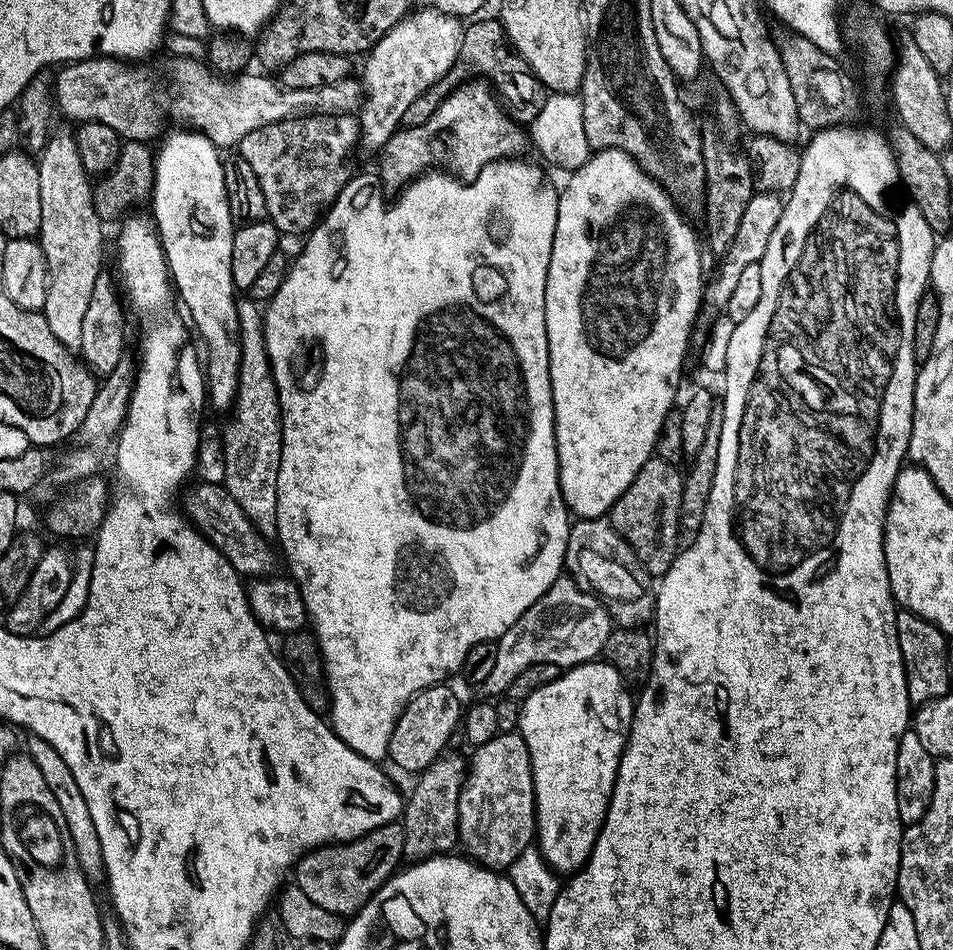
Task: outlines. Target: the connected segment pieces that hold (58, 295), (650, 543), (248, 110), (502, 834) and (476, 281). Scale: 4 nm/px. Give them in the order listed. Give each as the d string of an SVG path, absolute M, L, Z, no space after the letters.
M49 135L48 143L39 153L38 167L42 190L42 226L38 239L46 254L48 267L48 289L42 311L50 326L50 334L54 334L56 341L63 348L76 350L82 342L82 318L86 318L86 306L90 306L94 286L102 276L102 217L96 210L90 177L84 171L82 158L78 156L75 135Z
M654 454L644 463L642 470L638 470L634 482L626 486L626 490L612 507L610 519L614 530L618 530L630 550L634 550L638 562L647 570L649 577L664 576L677 558L676 543L682 537L680 507L683 485L681 469Z
M173 59L168 68L168 85L164 88L164 104L168 112L177 120L177 125L193 132L201 132L210 142L221 150L235 149L250 130L259 130L261 126L270 126L274 122L296 120L300 116L347 116L359 113L364 102L364 85L355 75L334 82L334 86L322 86L318 90L290 90L268 76L248 76L237 74L231 78L219 75L207 63L198 60Z
M514 731L501 732L499 736L490 738L490 742L475 745L473 752L476 753L472 760L470 756L470 767L458 802L458 844L471 859L484 868L507 870L514 858L522 854L522 850L533 847L536 835L536 795L530 750L519 731Z
M505 158L505 159L503 159L503 160L495 160L495 161L494 161L494 163L492 163L492 164L488 164L488 165L487 165L487 166L486 166L486 167L484 167L484 168L483 168L483 170L481 170L481 172L479 172L479 174L477 174L477 175L476 175L476 177L475 177L475 178L474 178L474 179L472 179L472 180L469 180L469 181L467 181L467 182L465 182L465 181L463 181L463 180L461 180L461 179L459 179L459 178L457 178L457 177L455 177L455 176L453 176L453 175L451 175L451 174L449 174L449 173L447 173L447 172L445 172L445 171L443 171L443 170L429 170L429 171L427 171L427 172L425 172L425 173L423 173L423 174L421 174L421 175L419 175L419 176L417 176L417 177L416 177L416 179L415 179L415 180L413 180L413 181L411 181L411 183L409 183L409 184L408 184L408 185L407 185L407 187L405 187L405 188L404 188L404 189L403 189L403 191L401 191L401 192L400 192L400 193L399 193L399 195L397 195L397 196L400 196L400 195L401 195L401 196L400 196L400 197L398 197L398 198L397 198L397 200L396 200L396 201L394 201L394 202L393 202L393 204L387 204L387 202L386 202L386 201L384 201L384 192L385 192L385 189L384 189L384 188L383 188L383 187L382 187L382 181L381 181L381 179L380 179L380 177L379 177L379 175L377 175L377 173L376 173L376 172L375 172L375 171L372 171L372 172L364 172L364 173L362 173L362 174L361 174L361 176L356 176L356 175L353 175L353 176L352 176L352 177L351 177L351 179L349 179L349 181L348 181L348 183L347 183L347 184L345 184L345 185L344 185L344 188L343 188L343 190L341 190L341 192L340 192L340 193L338 193L338 194L337 194L337 195L336 195L336 200L335 200L335 202L333 202L333 204L332 204L332 207L331 207L331 208L329 208L329 209L328 209L328 211L327 211L327 212L325 212L325 213L324 213L324 215L323 215L323 217L322 217L322 219L321 219L321 221L320 221L320 223L319 223L319 224L317 224L317 225L316 225L316 227L315 227L315 228L313 228L313 229L312 229L312 231L311 231L311 232L309 232L309 233L307 233L307 236L306 236L306 239L305 239L305 240L304 240L304 241L303 241L303 243L304 243L304 242L305 242L305 244L304 244L304 249L302 249L302 250L301 250L301 252L300 252L300 257L298 257L298 258L297 258L297 260L295 260L295 259L293 259L293 260L292 260L292 261L291 261L291 264L290 264L290 267L289 267L289 269L288 269L288 274L287 274L287 276L285 276L285 277L284 277L284 281L283 281L283 282L282 282L282 286L281 286L281 287L280 287L280 289L278 289L278 290L277 290L277 291L276 291L276 293L274 293L274 295L273 295L273 296L272 296L272 298L271 298L271 300L269 300L269 301L267 301L267 304L266 304L266 307L265 307L265 308L264 308L264 309L263 309L263 312L262 312L262 317L263 317L263 319L264 319L264 345L265 345L265 346L266 346L266 354L267 354L267 355L268 355L268 363L269 363L269 364L271 364L271 365L272 365L272 381L273 381L273 382L274 382L274 386L275 386L275 387L276 387L276 393L277 393L277 394L278 394L278 402L279 402L279 403L280 403L280 425L281 425L281 426L282 426L282 458L281 458L281 459L280 459L280 465L279 465L279 466L278 466L278 518L277 518L277 519L276 519L276 536L277 536L277 537L278 537L278 541L279 541L279 540L280 540L280 544L281 544L281 546L282 546L282 547L284 547L284 556L285 556L285 558L286 558L286 559L288 559L288 568L289 568L289 570L290 570L290 571L292 571L292 572L289 572L289 573L290 573L290 576L291 576L291 579L293 579L293 580L295 580L295 581L296 581L296 584L297 584L297 585L298 585L298 586L299 586L299 588L300 588L300 593L301 593L301 594L302 594L302 602L303 602L303 603L304 603L304 605L305 605L305 606L306 606L306 610L307 610L307 611L308 611L308 619L309 619L309 621L310 621L310 624L311 624L311 627L312 627L312 628L313 628L313 629L314 629L314 635L315 635L315 637L316 637L316 643L317 643L317 644L319 644L319 645L320 645L320 655L321 655L321 656L323 656L323 658L324 658L324 674L325 674L325 677L326 677L326 683L327 683L327 686L328 686L328 692L329 692L329 694L331 694L331 695L332 695L332 702L331 702L331 705L330 705L330 723L331 723L331 725L332 725L332 729L334 729L334 730L335 730L335 731L336 731L336 733L337 733L337 734L338 734L338 738L342 738L342 742L346 742L346 746L350 746L350 750L354 750L354 751L355 751L355 752L357 752L357 753L358 753L358 754L362 754L362 758L366 758L366 759L367 759L367 760L375 760L375 761L377 761L377 762L384 762L384 761L387 761L387 760L388 760L388 747L389 747L389 746L390 746L390 738L391 738L391 737L392 737L392 735L393 735L393 734L394 734L394 726L395 726L395 725L396 725L396 723L397 723L397 722L398 722L398 718L399 718L399 717L400 717L400 716L401 716L401 714L402 714L402 713L404 713L404 708L405 708L405 707L406 707L406 705L407 705L407 704L408 704L408 701L409 701L409 700L411 700L411 699L412 699L412 697L413 697L413 696L416 696L416 695L418 695L418 693L419 693L419 692L421 692L421 691L422 691L422 690L426 690L426 689L427 689L427 688L429 688L429 687L430 687L430 686L434 686L434 685L435 685L435 684L442 684L442 683L445 683L445 681L447 681L447 680L448 680L448 679L449 679L449 678L448 678L448 677L447 677L447 676L452 676L452 675L454 675L454 674L455 674L455 672L456 672L456 675L457 675L457 673L459 673L459 672L460 672L460 671L461 671L461 669L463 669L463 666L464 666L464 659L465 659L465 658L466 658L466 654L470 654L470 650L471 650L471 649L472 649L472 648L473 648L473 647L474 647L474 646L478 646L478 645L479 645L479 644L481 644L481 643L482 643L482 642L486 642L486 641L487 641L487 640L491 640L491 641L493 641L493 642L496 642L496 641L499 641L499 639L500 639L500 637L501 637L501 636L504 636L504 635L505 635L505 634L506 634L506 633L507 633L507 632L508 632L508 631L509 631L509 630L510 630L510 626L514 626L514 625L515 625L515 624L516 624L516 623L517 623L517 622L518 622L518 618L522 618L522 617L523 617L523 616L524 616L524 615L525 615L525 614L526 614L526 610L530 610L530 606L534 606L534 602L538 602L538 598L542 598L542 594L546 594L546 590L550 590L550 586L551 586L551 585L552 585L552 584L553 584L553 582L554 582L554 581L555 581L555 580L557 580L557 579L558 579L558 578L559 578L559 577L560 577L560 575L561 575L561 574L562 574L562 573L563 573L563 572L564 572L564 571L565 571L565 566L564 566L564 555L565 555L565 554L566 554L566 542L567 542L567 541L568 541L568 530L569 530L569 527L570 527L570 513L569 513L569 511L568 511L568 507L566 507L566 506L565 506L565 505L564 505L564 499L563 499L563 498L562 498L562 490L561 490L561 489L560 489L560 471L559 471L559 470L558 470L558 450L557 450L557 449L556 449L556 423L555 423L555 422L554 422L554 402L553 402L553 401L552 401L552 383L551 383L551 382L550 382L550 366L549 366L549 365L548 365L548 339L547 339L547 338L546 338L546 282L547 282L547 281L548 281L548 271L549 271L549 270L550 270L550 250L551 250L551 249L552 249L552 247L553 247L553 246L554 246L554 230L555 230L555 229L556 229L556 223L557 223L557 222L558 222L558 202L559 202L559 201L560 201L560 197L559 197L559 195L558 195L558 188L555 188L555 186L554 186L554 185L552 185L552 184L551 184L551 182L550 182L550 181L548 181L548 180L547 180L547 178L546 178L546 177L544 177L544 172L543 172L543 170L542 170L542 169L540 169L540 168L539 168L539 166L538 166L538 165L536 165L536 164L531 164L531 162L530 162L530 161L528 161L528 160L524 160L524 159L525 159L525 158Z

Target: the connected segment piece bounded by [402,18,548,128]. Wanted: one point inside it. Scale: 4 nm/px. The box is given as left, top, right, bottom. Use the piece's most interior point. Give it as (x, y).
(484, 51)

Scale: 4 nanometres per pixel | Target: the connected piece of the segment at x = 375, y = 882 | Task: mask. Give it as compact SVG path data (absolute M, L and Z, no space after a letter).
M403 823L383 824L382 827L375 828L370 834L359 836L357 840L350 840L342 844L325 844L323 848L315 848L312 852L307 852L294 865L294 883L302 888L303 893L306 894L307 898L310 898L313 904L322 907L323 910L330 910L330 914L335 916L351 918L393 876L401 867L403 860Z

